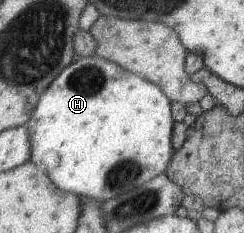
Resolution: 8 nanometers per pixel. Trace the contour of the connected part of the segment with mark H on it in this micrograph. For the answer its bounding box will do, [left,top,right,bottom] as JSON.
[25,55,174,203]

